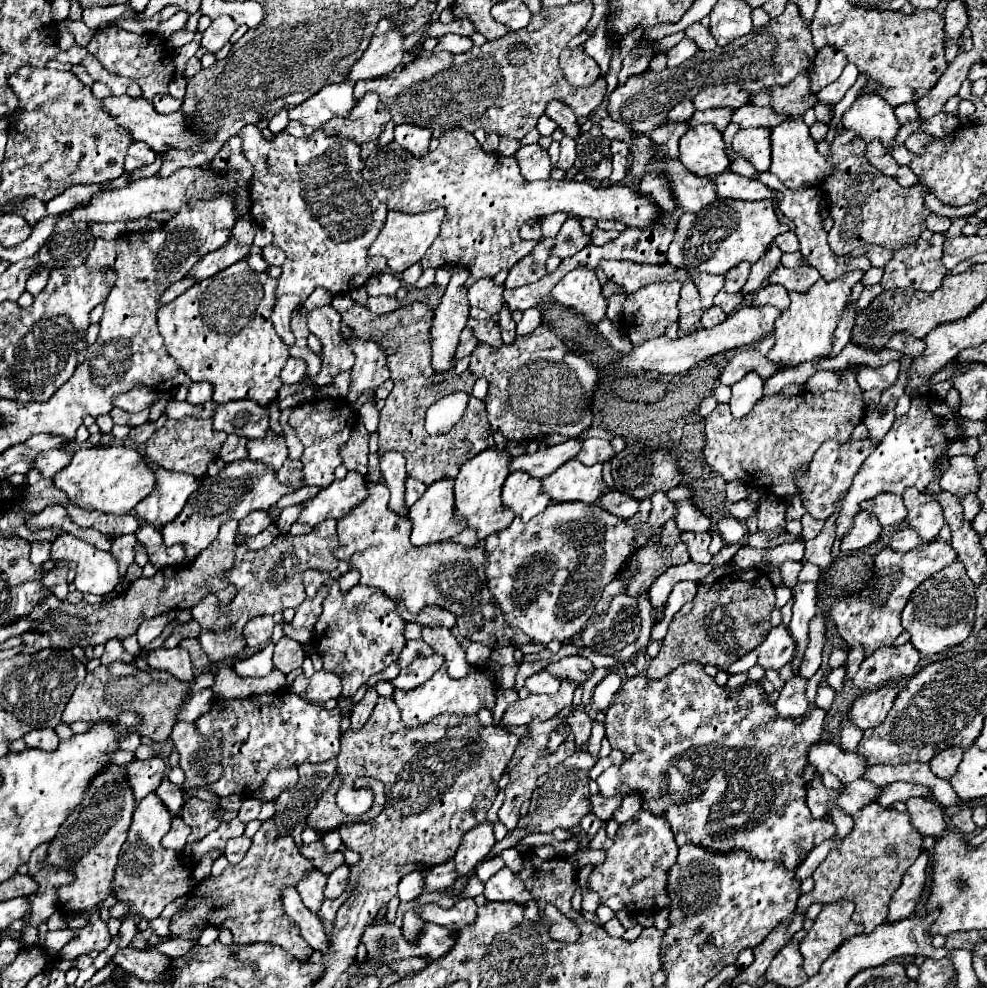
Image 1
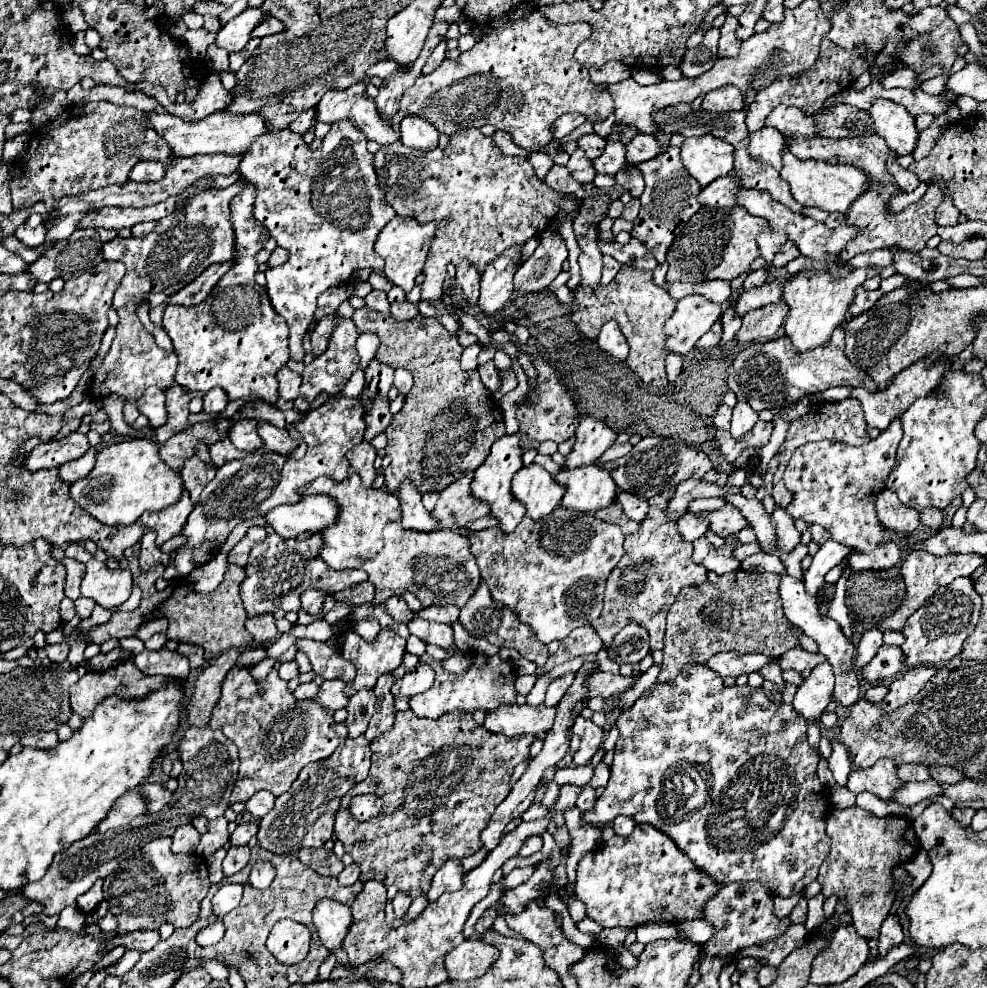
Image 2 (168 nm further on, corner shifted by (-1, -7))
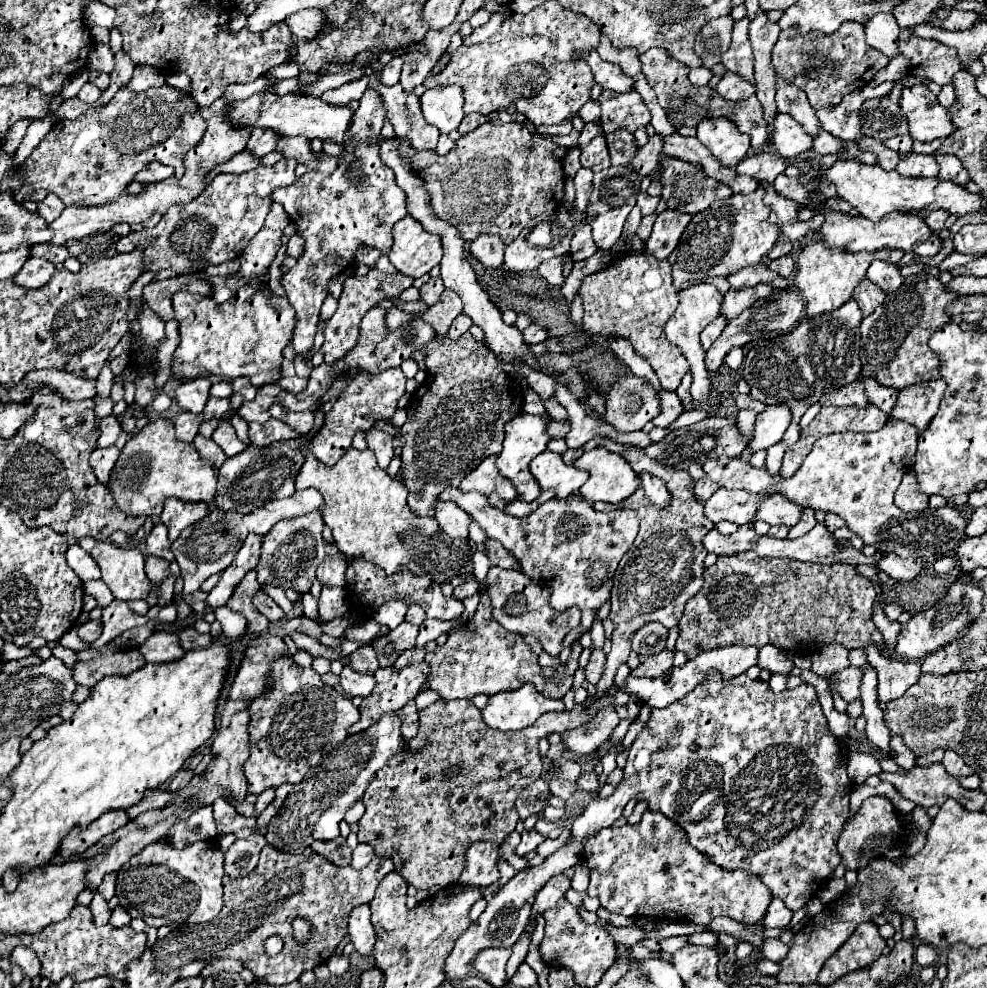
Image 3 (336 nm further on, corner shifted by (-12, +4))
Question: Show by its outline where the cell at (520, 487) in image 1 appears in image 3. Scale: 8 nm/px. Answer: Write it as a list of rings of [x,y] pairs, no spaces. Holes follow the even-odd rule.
[[[543,451],[531,461],[531,473],[541,485],[541,491],[555,489],[557,499],[565,499],[575,495],[585,479],[589,477],[587,471],[571,467],[563,461],[563,455],[553,451]]]

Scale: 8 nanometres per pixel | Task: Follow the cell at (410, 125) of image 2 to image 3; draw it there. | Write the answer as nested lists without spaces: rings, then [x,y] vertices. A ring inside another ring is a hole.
[[[457,85],[431,87],[421,95],[421,109],[425,119],[439,127],[439,131],[451,133],[465,117],[463,101],[461,87]]]

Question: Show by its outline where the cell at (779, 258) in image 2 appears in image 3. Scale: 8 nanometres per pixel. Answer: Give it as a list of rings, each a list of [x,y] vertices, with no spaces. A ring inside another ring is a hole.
[[[779,241],[771,251],[769,251],[769,255],[767,255],[767,259],[779,259],[779,257],[783,257],[783,255],[787,255],[787,253],[791,253],[793,251],[793,243],[791,241]]]

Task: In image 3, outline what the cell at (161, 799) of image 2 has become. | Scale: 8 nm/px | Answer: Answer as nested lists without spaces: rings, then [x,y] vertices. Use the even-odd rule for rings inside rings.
[[[157,787],[153,791],[145,791],[143,799],[137,805],[127,809],[129,819],[137,819],[137,815],[141,815],[143,811],[149,811],[149,809],[163,809],[171,799],[173,799],[173,793],[169,795],[169,791],[163,787]]]

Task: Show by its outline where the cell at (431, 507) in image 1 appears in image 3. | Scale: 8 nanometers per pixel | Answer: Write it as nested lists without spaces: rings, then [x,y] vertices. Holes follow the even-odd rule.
[[[489,455],[475,471],[471,471],[459,485],[461,491],[479,491],[483,495],[491,495],[497,493],[501,499],[505,499],[507,503],[513,501],[517,497],[517,489],[513,487],[513,483],[509,483],[509,479],[501,477],[497,467],[495,467],[495,455]]]

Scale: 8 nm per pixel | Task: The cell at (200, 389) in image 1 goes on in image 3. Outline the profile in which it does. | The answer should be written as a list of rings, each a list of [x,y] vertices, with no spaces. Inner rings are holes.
[[[239,377],[239,379],[231,381],[231,385],[233,385],[235,393],[241,393],[245,397],[245,401],[253,401],[255,395],[257,395],[257,387],[253,387],[249,383],[249,379],[245,379],[245,377]]]

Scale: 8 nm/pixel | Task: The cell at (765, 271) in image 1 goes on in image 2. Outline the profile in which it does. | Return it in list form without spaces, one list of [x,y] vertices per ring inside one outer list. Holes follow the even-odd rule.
[[[768,232],[768,234],[760,234],[758,236],[758,248],[760,248],[760,256],[766,260],[766,270],[772,272],[774,266],[772,266],[772,260],[774,260],[774,254],[778,254],[778,250],[782,248],[782,244],[786,242],[786,234],[782,232]]]

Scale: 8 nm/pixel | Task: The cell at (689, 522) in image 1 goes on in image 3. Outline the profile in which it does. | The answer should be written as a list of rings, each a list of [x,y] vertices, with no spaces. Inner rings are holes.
[[[771,495],[761,501],[761,507],[757,511],[755,519],[763,519],[769,525],[787,525],[793,527],[801,521],[803,507],[797,507],[791,499],[785,499],[783,495]]]

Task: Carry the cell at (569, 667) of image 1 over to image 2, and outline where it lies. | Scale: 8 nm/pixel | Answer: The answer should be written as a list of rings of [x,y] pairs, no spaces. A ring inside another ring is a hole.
[[[600,672],[600,674],[592,674],[590,678],[586,678],[586,688],[588,688],[588,700],[594,696],[600,696],[604,700],[622,694],[624,690],[628,690],[632,684],[636,682],[636,678],[622,678],[620,674],[610,674],[610,672]]]

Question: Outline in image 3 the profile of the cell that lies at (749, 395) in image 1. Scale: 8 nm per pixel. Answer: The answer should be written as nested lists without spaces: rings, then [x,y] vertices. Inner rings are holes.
[[[787,405],[767,407],[763,413],[757,415],[755,435],[753,435],[753,441],[749,443],[749,449],[759,451],[775,445],[777,441],[781,441],[789,423],[791,423],[791,411]]]

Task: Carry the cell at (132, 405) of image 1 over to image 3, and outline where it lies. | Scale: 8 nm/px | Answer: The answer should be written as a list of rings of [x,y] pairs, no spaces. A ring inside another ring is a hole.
[[[205,377],[193,379],[183,383],[181,387],[175,389],[175,403],[183,409],[183,411],[191,411],[191,413],[201,413],[209,401],[209,389],[211,389],[211,381]]]

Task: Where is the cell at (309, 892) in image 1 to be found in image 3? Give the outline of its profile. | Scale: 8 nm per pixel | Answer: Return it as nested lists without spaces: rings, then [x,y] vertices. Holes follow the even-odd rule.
[[[369,905],[355,907],[347,917],[347,931],[351,935],[351,943],[361,955],[373,955],[373,947],[377,943],[375,929],[369,921]]]

